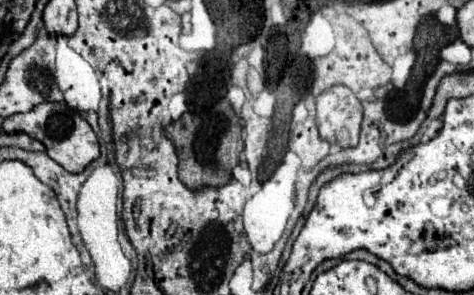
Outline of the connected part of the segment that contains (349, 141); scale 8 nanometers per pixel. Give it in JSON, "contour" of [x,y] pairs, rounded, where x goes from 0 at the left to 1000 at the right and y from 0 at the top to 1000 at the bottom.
{"contour":[[[726,288],[696,295],[667,329],[667,431],[675,471],[717,505],[755,492],[764,424],[764,349]]]}

